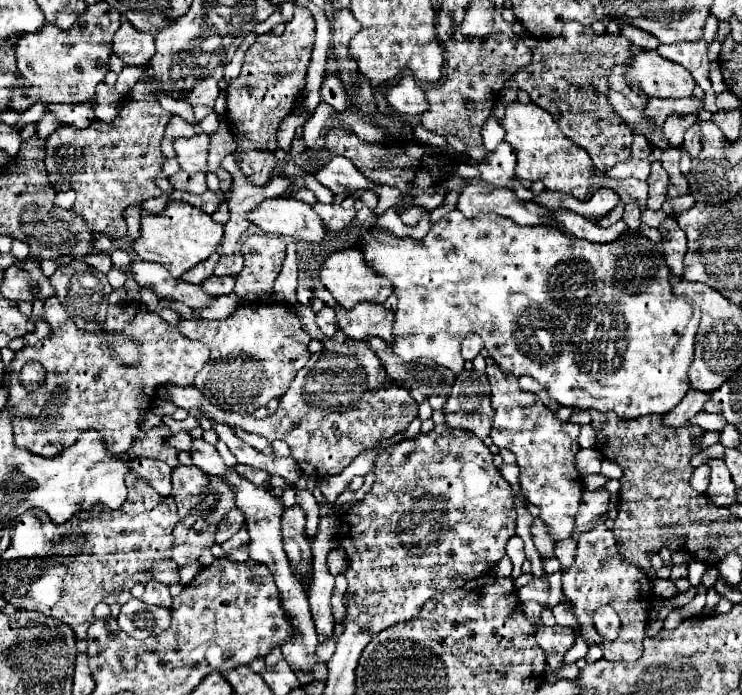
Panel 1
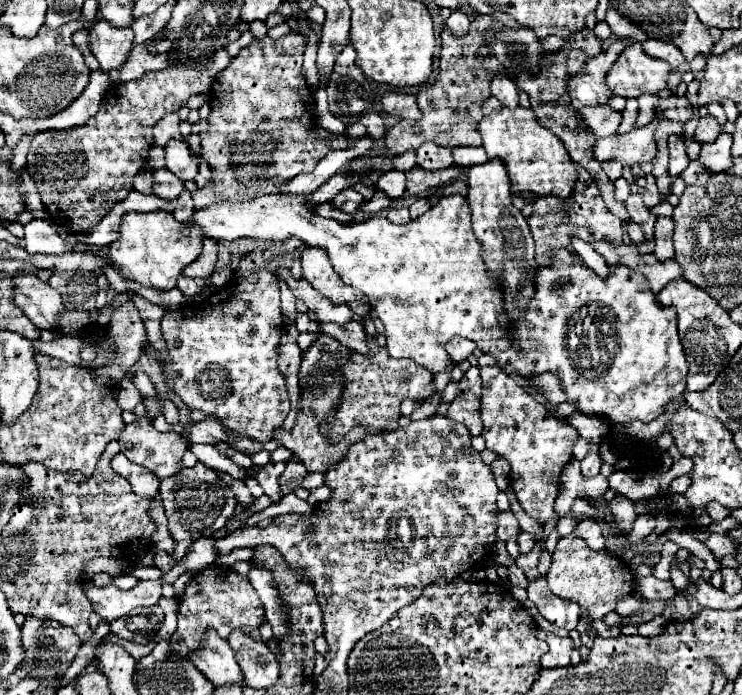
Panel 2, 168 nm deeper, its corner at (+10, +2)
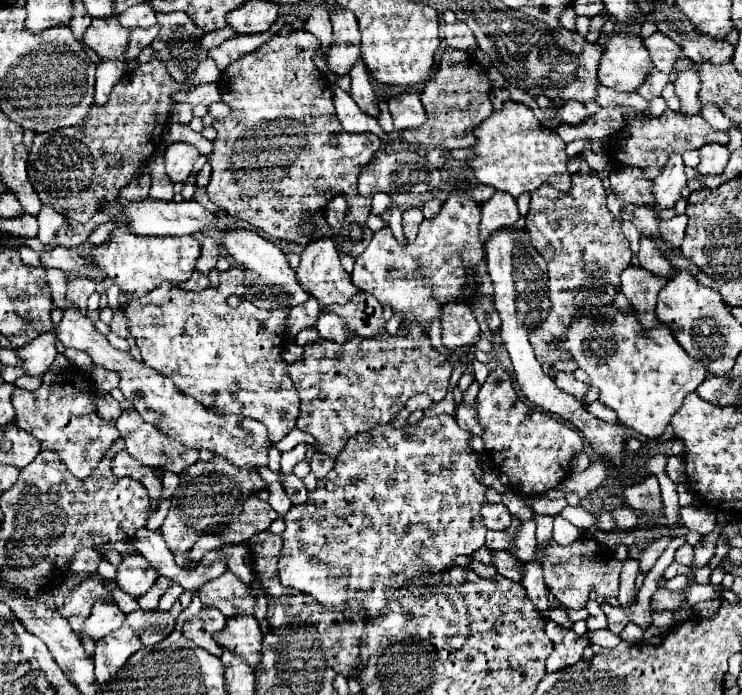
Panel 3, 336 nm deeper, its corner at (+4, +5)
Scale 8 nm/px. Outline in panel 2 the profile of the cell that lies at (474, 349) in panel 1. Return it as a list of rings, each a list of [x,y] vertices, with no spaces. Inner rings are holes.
[[[454,337],[454,339],[446,345],[446,351],[448,351],[448,355],[452,357],[454,363],[460,363],[460,361],[468,359],[468,355],[472,355],[474,349],[476,349],[474,341],[464,339],[464,337]]]

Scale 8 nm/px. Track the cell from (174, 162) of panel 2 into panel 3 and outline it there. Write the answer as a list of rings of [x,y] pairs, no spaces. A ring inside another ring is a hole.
[[[170,144],[164,152],[164,164],[166,164],[166,174],[172,182],[186,182],[194,162],[198,160],[200,154],[196,154],[194,146],[184,146],[184,144]]]

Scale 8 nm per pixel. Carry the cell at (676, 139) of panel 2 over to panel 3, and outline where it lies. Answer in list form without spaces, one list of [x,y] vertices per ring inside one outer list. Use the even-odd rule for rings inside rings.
[[[672,154],[668,166],[664,166],[664,170],[652,180],[652,196],[654,196],[652,208],[656,212],[664,208],[674,208],[684,186],[686,186],[686,176],[684,176],[682,156]]]

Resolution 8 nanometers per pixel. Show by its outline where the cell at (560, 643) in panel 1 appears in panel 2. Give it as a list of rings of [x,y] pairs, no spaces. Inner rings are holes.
[[[548,633],[546,643],[550,645],[550,651],[540,659],[540,667],[554,669],[570,665],[570,651],[572,651],[572,639],[559,637]]]

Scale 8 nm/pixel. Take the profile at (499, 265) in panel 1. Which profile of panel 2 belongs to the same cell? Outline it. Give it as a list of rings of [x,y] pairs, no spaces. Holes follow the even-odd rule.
[[[282,193],[260,195],[238,203],[214,203],[194,211],[188,223],[196,223],[202,229],[202,235],[214,241],[234,241],[240,237],[288,241],[296,237],[304,245],[324,249],[334,261],[334,269],[342,281],[360,289],[368,297],[372,311],[384,323],[388,353],[392,357],[408,357],[434,375],[444,371],[450,363],[446,343],[452,337],[470,337],[482,353],[496,359],[498,367],[512,371],[518,377],[528,379],[542,373],[556,375],[562,381],[566,401],[574,403],[578,413],[606,415],[614,423],[628,423],[632,419],[652,421],[686,391],[688,361],[678,339],[676,309],[662,307],[656,301],[648,279],[622,263],[610,265],[608,275],[598,277],[578,253],[552,249],[548,255],[552,263],[534,271],[534,297],[528,301],[522,317],[502,325],[500,317],[506,315],[504,287],[498,281],[492,281],[482,261],[482,243],[474,237],[470,227],[470,205],[466,205],[466,199],[460,195],[442,197],[438,205],[406,225],[394,225],[382,215],[360,223],[324,219],[308,209],[300,195]]]

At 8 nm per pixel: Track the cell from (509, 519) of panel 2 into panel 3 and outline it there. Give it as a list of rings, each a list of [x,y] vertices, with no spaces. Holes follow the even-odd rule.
[[[484,504],[480,518],[488,530],[504,530],[512,522],[512,516],[504,504]]]

